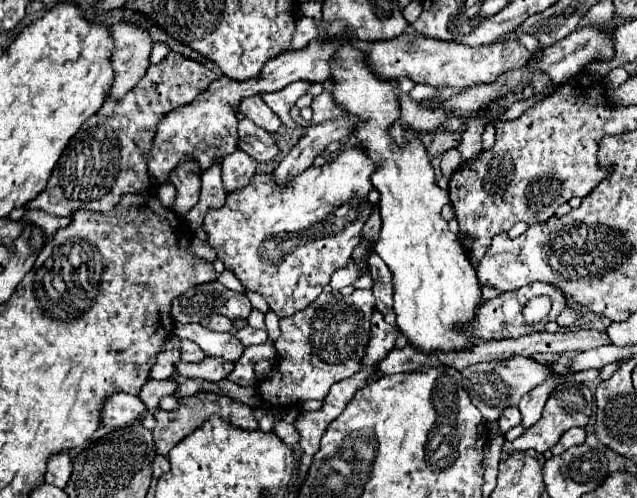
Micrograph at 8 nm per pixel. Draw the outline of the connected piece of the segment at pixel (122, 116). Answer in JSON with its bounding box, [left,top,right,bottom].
[28,53,216,217]

